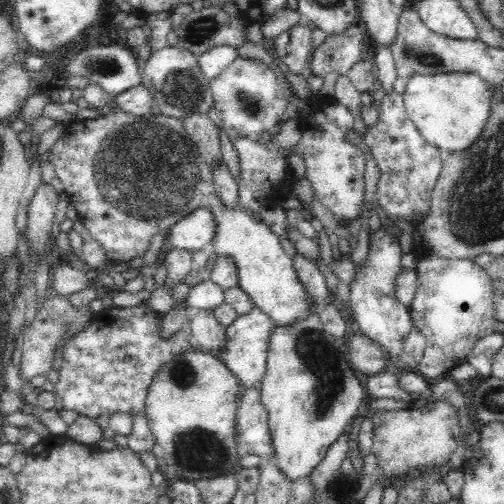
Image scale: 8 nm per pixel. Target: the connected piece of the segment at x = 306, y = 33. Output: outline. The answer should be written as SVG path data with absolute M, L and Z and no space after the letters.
M302 22L282 32L273 40L278 57L294 75L300 74L307 66L312 44L311 31Z

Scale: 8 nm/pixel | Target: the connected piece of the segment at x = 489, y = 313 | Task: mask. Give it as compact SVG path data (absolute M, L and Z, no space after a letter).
M414 247L413 251L417 260L417 288L412 302L408 304L408 310L413 327L420 329L420 332L427 338L427 347L422 360L414 370L420 372L420 375L424 376L428 382L435 382L445 372L465 362L474 343L494 331L497 323L494 314L494 284L489 274L481 266L477 266L473 260L450 261L433 254L431 248L415 250Z

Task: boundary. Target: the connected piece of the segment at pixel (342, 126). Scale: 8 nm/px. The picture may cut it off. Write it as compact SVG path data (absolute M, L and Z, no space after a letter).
M315 95L306 100L310 114L298 118L302 134L297 144L288 152L301 155L305 162L306 178L312 183L314 195L339 220L352 220L361 215L365 194L366 159L358 145L350 143L346 134L354 128L352 112L336 99L322 99Z

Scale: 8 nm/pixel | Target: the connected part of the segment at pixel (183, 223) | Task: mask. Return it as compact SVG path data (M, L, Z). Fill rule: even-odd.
M198 207L173 224L165 233L170 244L167 248L197 251L208 249L216 234L216 221L212 211Z

